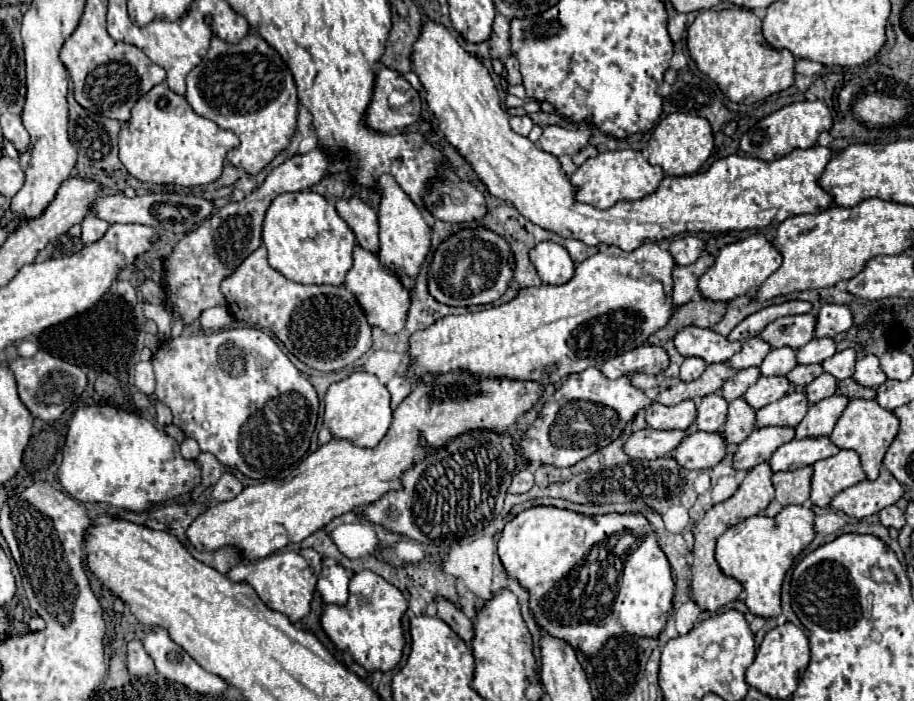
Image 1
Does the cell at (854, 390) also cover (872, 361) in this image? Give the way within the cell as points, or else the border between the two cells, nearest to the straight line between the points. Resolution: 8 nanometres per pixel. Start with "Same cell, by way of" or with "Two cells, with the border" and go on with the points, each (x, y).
Two cells, with the border (853, 377), (858, 384), (861, 384), (862, 386), (868, 388), (877, 389)

